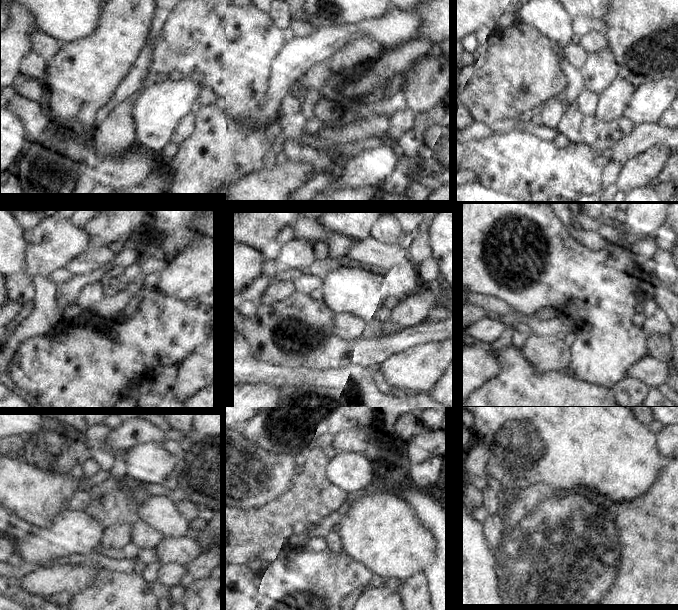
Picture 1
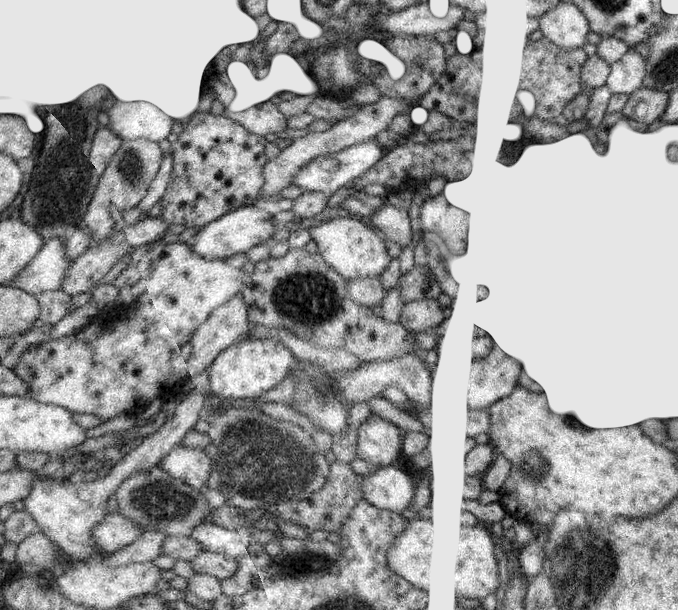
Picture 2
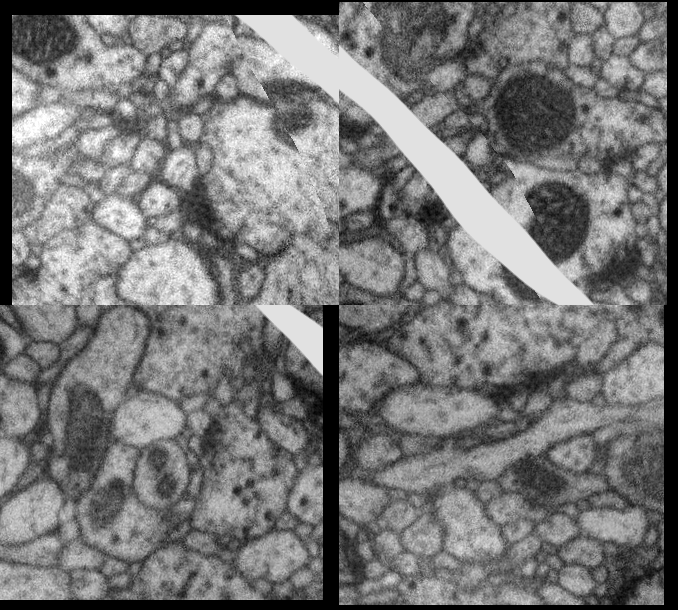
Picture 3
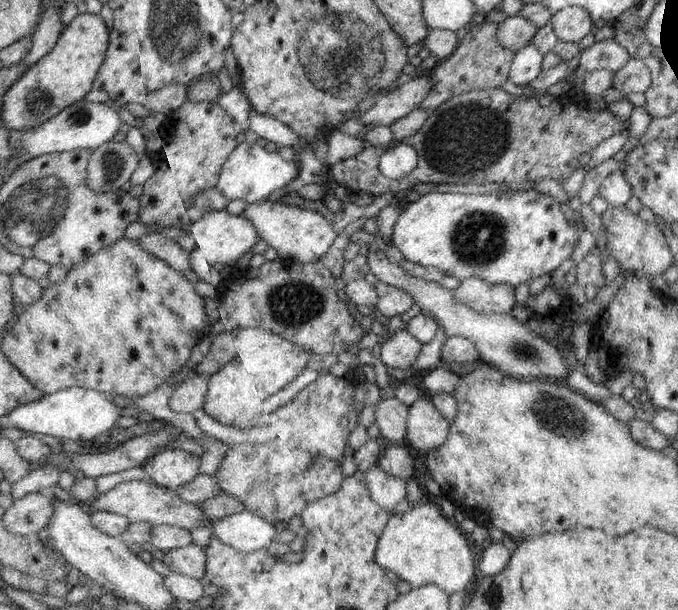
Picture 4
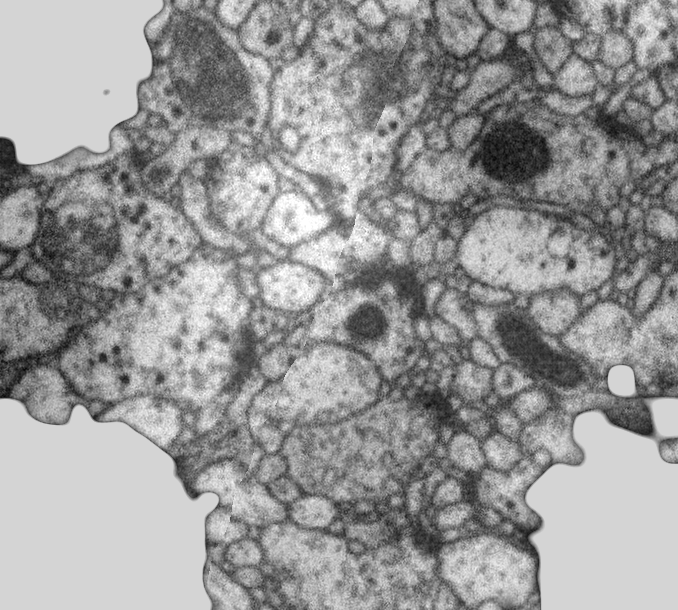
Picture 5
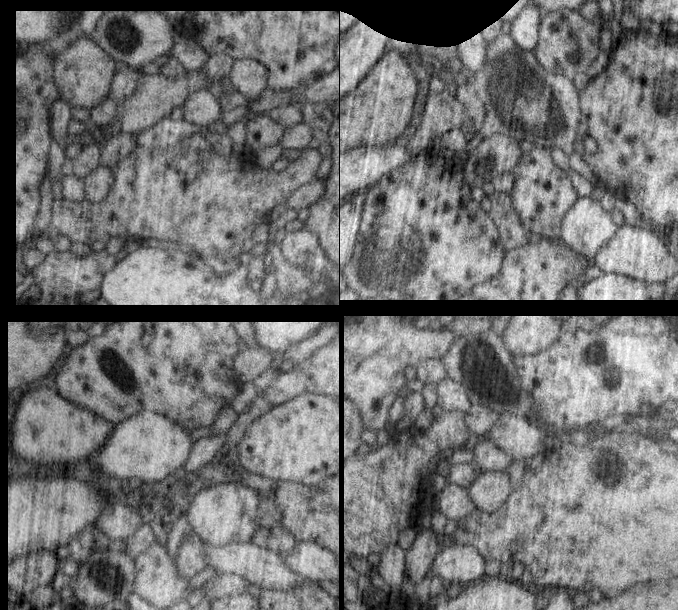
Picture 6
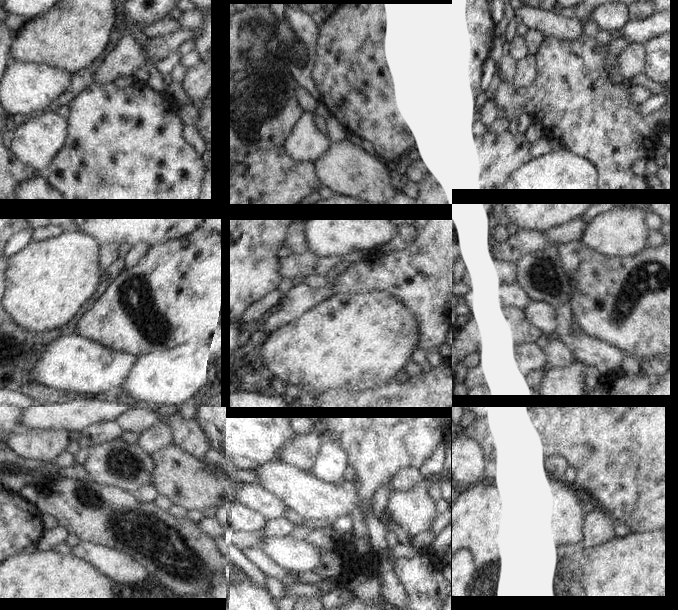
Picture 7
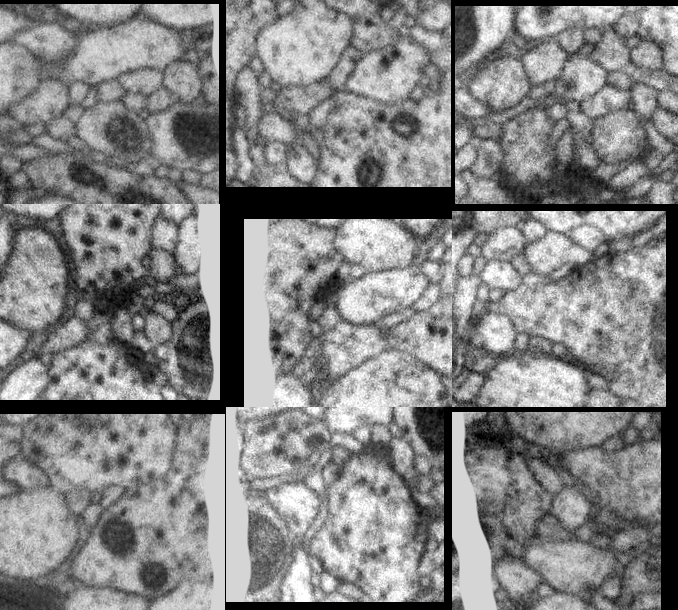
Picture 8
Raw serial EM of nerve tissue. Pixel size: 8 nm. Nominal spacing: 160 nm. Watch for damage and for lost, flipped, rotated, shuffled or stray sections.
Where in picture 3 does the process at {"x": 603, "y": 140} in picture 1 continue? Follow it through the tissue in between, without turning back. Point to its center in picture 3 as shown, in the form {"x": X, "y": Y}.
{"x": 617, "y": 71}

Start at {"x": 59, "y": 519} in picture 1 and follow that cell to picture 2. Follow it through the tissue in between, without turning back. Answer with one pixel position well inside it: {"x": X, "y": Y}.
{"x": 117, "y": 532}

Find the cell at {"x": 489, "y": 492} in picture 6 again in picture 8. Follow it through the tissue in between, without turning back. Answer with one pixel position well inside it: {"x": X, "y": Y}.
{"x": 552, "y": 250}

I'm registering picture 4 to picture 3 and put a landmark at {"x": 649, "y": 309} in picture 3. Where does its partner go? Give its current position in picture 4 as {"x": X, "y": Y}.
{"x": 232, "y": 294}

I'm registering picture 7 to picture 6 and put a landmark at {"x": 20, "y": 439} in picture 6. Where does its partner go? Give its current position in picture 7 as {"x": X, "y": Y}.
{"x": 23, "y": 368}

